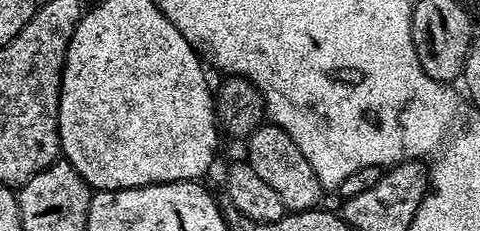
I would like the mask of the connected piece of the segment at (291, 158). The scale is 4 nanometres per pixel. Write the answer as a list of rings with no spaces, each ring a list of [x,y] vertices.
[[[262,124],[247,139],[247,146],[247,161],[251,168],[255,168],[255,173],[282,198],[286,211],[312,210],[322,201],[323,187],[319,176],[315,176],[315,168],[307,164],[307,156],[299,152],[299,144],[295,144],[283,128]]]

